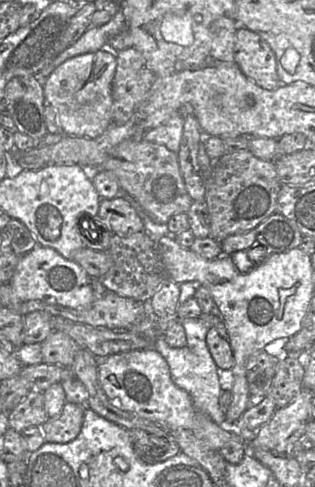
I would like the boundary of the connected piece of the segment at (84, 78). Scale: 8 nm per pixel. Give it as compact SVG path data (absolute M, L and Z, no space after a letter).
M105 48L65 60L46 79L45 100L55 109L66 135L96 138L112 124L112 82L116 67L117 54Z

